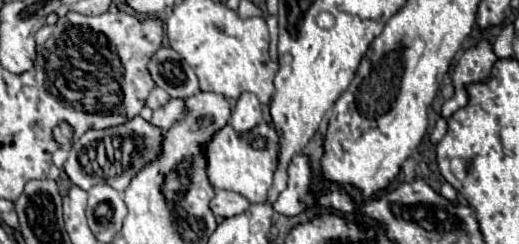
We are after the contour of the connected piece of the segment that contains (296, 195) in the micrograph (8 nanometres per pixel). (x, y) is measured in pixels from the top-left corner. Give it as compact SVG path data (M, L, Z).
M299 154L289 164L287 187L279 194L279 200L275 202L273 208L285 216L299 214L303 208L307 208L315 202L315 198L309 192L309 186L311 186L309 160L303 154Z

